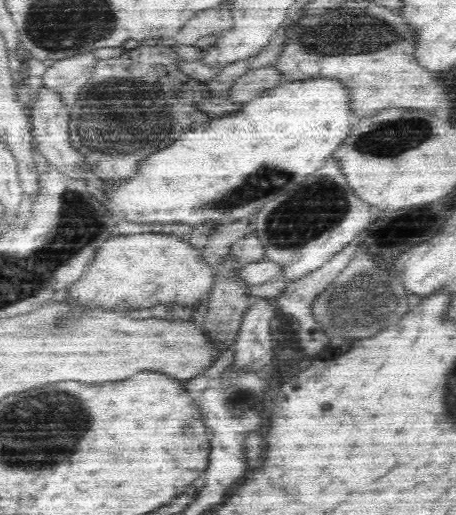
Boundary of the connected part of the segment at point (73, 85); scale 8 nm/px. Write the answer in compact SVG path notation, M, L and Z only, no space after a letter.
M95 50L81 51L69 57L61 57L47 67L42 76L47 87L58 89L63 99L72 105L77 99L77 93L91 77L97 63Z

